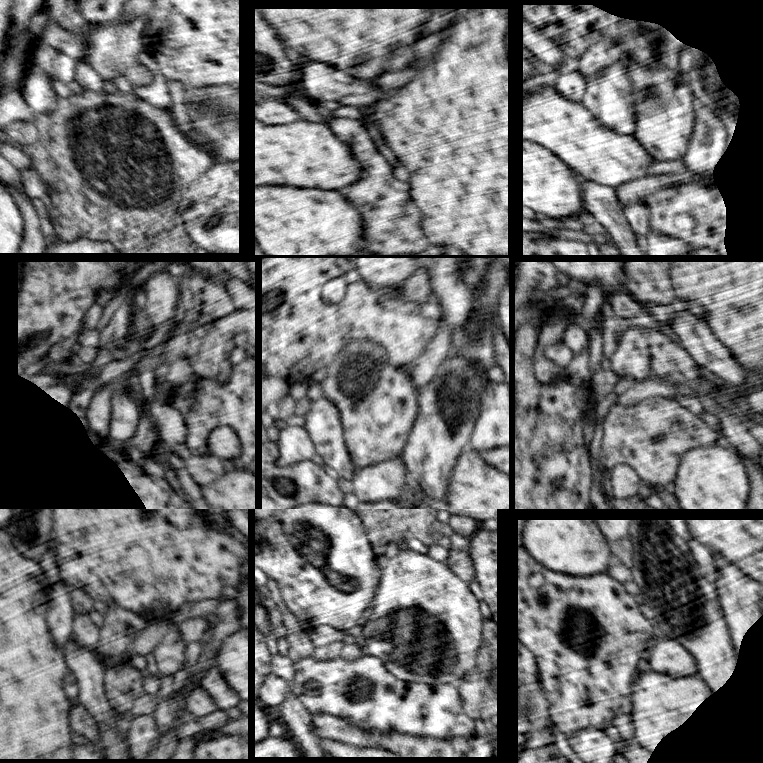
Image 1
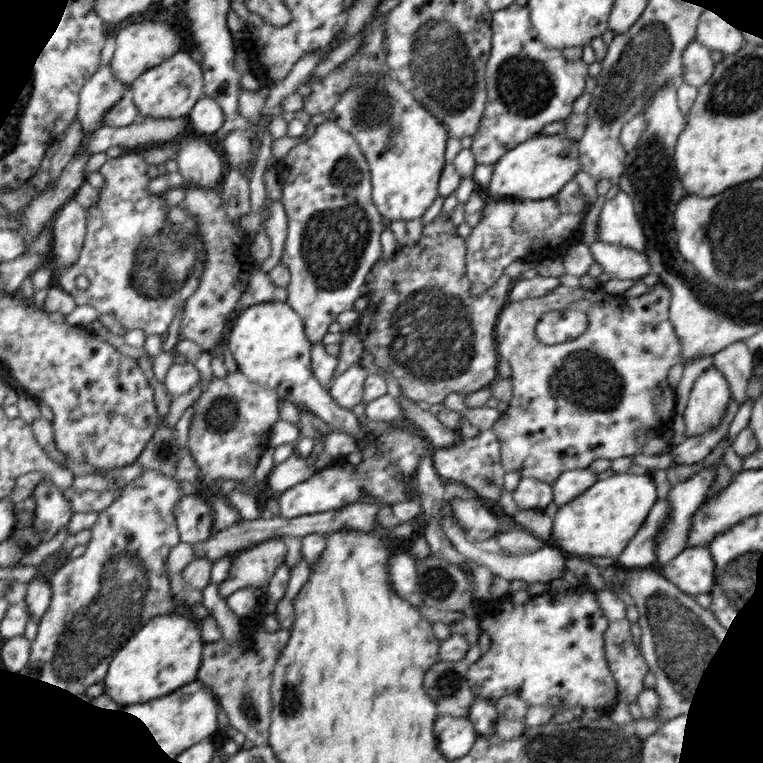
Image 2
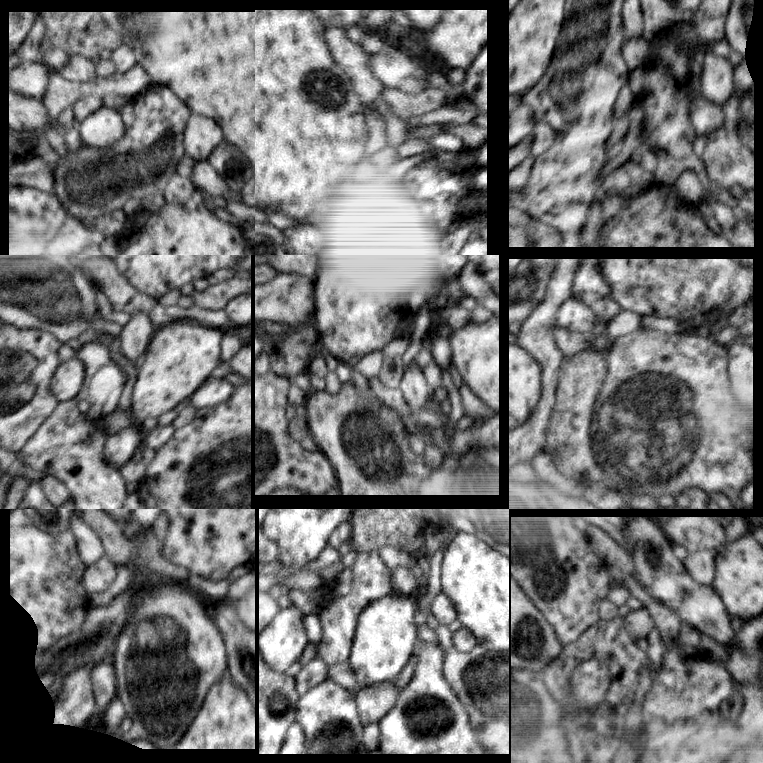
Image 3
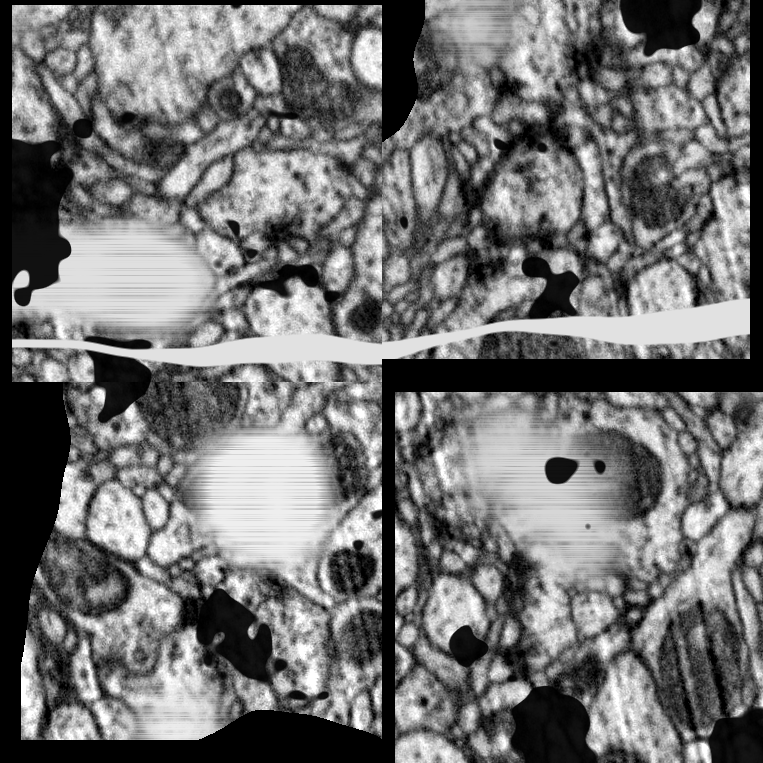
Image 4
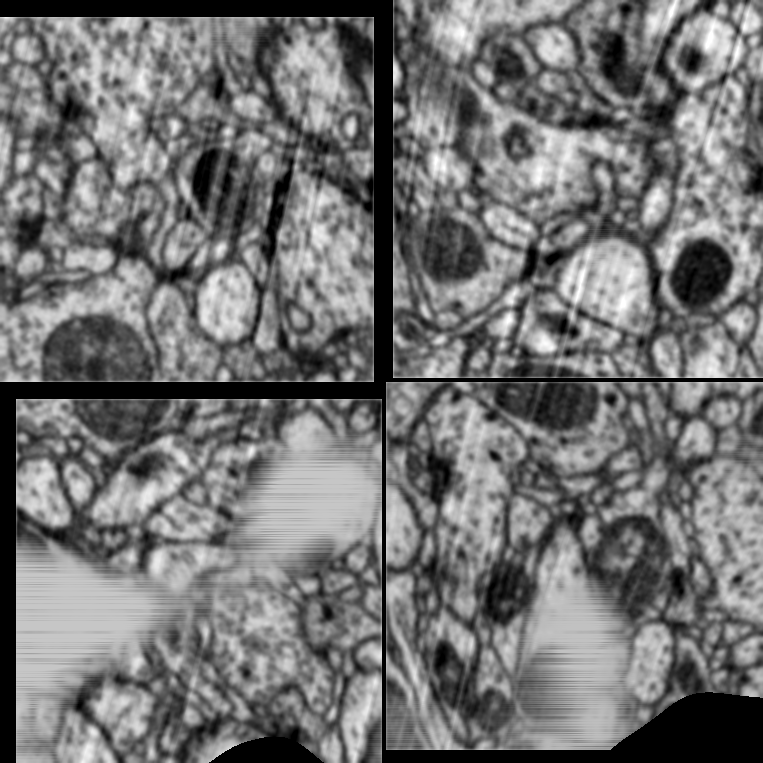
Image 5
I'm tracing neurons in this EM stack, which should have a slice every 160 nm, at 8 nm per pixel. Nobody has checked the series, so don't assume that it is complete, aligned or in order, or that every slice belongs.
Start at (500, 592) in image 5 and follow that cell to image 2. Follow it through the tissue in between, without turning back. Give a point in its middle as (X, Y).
(706, 319)

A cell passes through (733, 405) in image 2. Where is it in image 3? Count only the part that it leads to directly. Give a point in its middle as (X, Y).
(119, 448)

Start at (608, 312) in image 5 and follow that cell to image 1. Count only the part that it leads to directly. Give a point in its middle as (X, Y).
(533, 176)

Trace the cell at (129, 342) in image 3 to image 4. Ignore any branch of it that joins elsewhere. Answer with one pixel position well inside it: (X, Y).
(338, 272)

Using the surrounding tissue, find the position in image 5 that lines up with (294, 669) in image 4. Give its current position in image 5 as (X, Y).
(257, 655)

